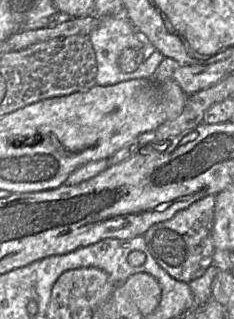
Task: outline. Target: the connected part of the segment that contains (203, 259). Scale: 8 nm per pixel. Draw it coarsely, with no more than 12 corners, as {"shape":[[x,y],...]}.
{"shape":[[215,195],[143,235],[155,261],[189,284],[213,264]]}

